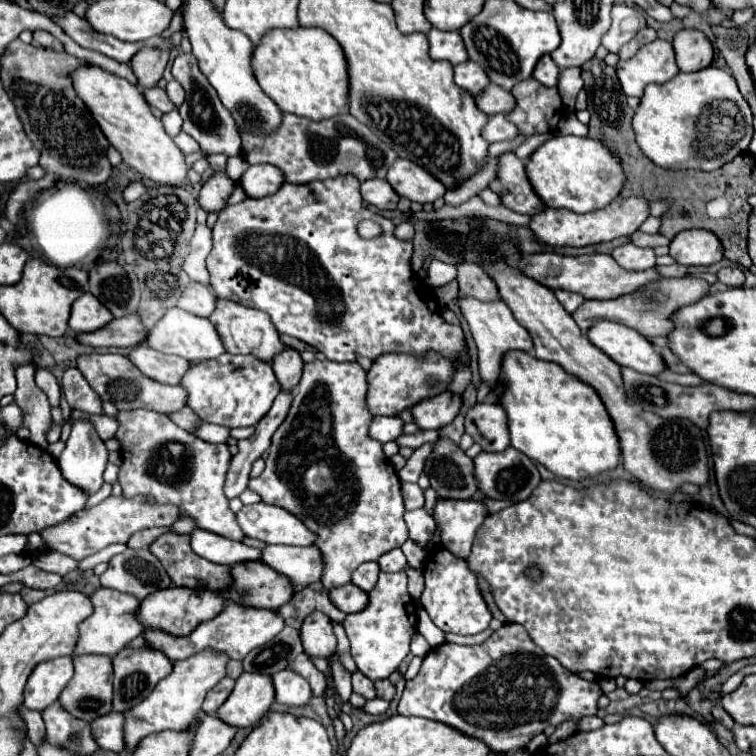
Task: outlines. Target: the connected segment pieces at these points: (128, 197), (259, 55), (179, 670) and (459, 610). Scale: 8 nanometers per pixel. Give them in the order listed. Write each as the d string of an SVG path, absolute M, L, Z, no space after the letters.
M131 183L125 191L123 191L123 199L127 201L127 203L131 203L131 201L135 201L135 199L139 199L143 193L145 193L147 189L145 189L145 185L143 183Z
M321 27L271 29L261 37L251 57L253 75L259 87L277 103L283 113L303 115L315 121L335 117L347 109L347 63L341 45Z
M211 649L201 651L189 659L175 661L173 663L173 673L161 679L153 693L141 701L141 705L133 705L129 713L125 715L125 747L127 751L133 751L141 739L153 733L161 731L189 731L199 723L199 713L201 713L201 703L213 685L225 677L225 665L229 657L223 653L215 653Z
M439 547L437 551L429 553L423 565L423 575L425 575L425 589L421 595L421 605L441 631L457 635L475 635L489 627L491 613L479 593L477 579L471 573L465 559L455 557L445 547Z

